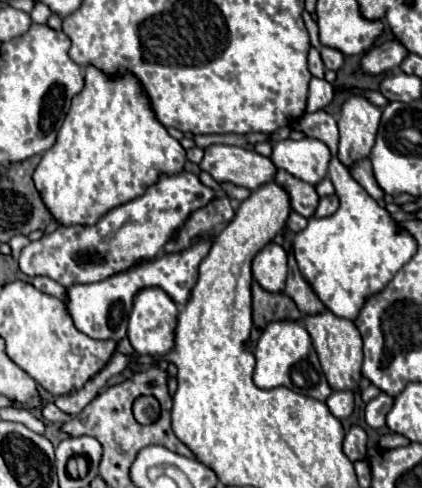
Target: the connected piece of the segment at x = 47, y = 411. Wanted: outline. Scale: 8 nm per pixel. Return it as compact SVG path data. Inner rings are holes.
M48 402L48 404L42 406L42 416L44 416L46 420L54 422L54 424L64 424L66 420L70 420L70 416L64 414L64 412L60 412L60 410L56 408L56 404L52 404L52 402Z

